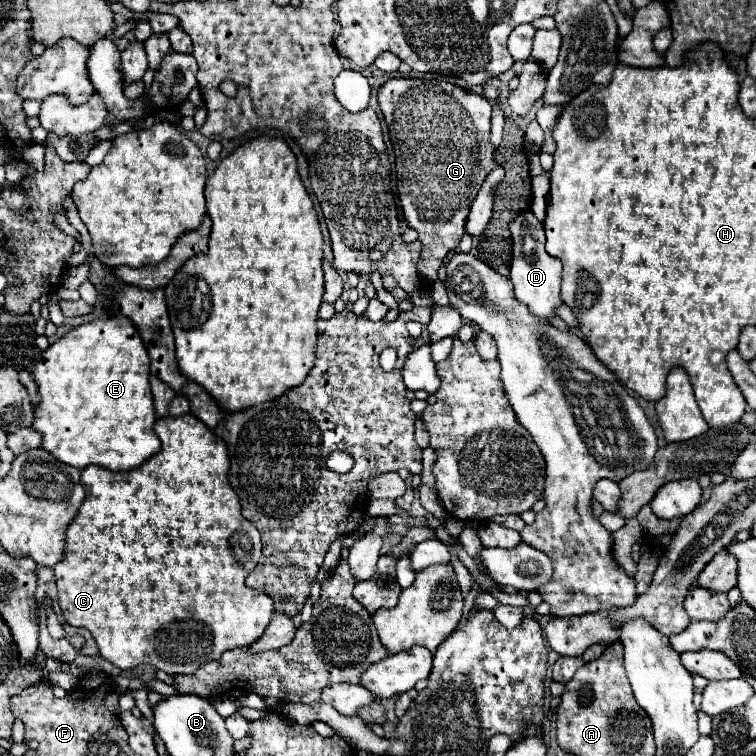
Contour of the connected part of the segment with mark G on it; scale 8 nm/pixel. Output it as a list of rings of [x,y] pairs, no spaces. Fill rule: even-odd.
[[[391,78],[387,80],[377,94],[381,112],[391,132],[391,144],[395,150],[395,168],[397,168],[397,190],[401,198],[403,216],[411,228],[417,230],[419,240],[423,242],[423,252],[419,258],[419,274],[423,282],[435,282],[441,260],[449,250],[459,246],[461,236],[465,234],[465,220],[469,206],[473,204],[485,176],[497,166],[493,152],[495,148],[489,142],[491,126],[491,102],[481,96],[463,90],[461,86],[449,82],[431,82],[419,78]]]

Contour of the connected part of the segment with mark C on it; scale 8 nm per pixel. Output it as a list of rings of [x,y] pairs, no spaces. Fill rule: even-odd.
[[[185,414],[185,416],[165,416],[155,422],[155,434],[163,442],[159,454],[151,456],[147,462],[133,470],[123,470],[123,472],[113,472],[103,466],[87,466],[81,472],[81,484],[85,488],[85,502],[81,504],[75,520],[67,528],[67,538],[65,538],[65,552],[63,560],[55,564],[55,582],[59,590],[59,606],[63,612],[63,618],[71,626],[81,626],[87,628],[99,648],[101,658],[113,662],[119,668],[135,668],[139,664],[153,664],[155,668],[167,672],[167,674],[191,674],[195,672],[201,664],[219,660],[223,652],[253,644],[259,640],[263,630],[267,628],[271,614],[273,614],[273,598],[267,596],[265,592],[259,592],[255,588],[245,586],[245,578],[249,572],[255,568],[255,564],[261,558],[261,540],[259,540],[259,530],[255,524],[243,518],[241,514],[241,504],[239,496],[235,496],[235,490],[229,486],[227,472],[229,472],[229,456],[227,456],[227,444],[219,440],[219,436],[213,434],[199,418]]]

